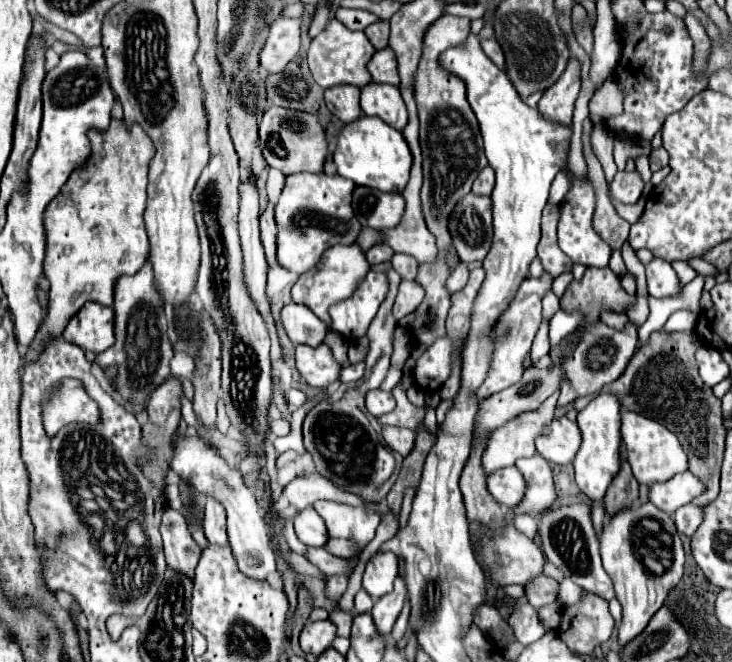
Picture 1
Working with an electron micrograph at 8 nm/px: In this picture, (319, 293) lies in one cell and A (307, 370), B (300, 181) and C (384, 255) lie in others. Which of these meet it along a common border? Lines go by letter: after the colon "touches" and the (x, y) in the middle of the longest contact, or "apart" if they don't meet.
A: apart
B: touches (322, 253)
C: touches (366, 259)

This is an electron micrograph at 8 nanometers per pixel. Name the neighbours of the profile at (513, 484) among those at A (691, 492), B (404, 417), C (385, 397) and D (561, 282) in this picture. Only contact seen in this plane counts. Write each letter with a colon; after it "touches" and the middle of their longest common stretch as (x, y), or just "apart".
A: apart
B: apart
C: apart
D: apart

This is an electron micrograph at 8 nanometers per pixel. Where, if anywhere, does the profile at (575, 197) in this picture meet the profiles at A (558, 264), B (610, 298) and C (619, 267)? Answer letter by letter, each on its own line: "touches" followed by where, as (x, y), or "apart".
A: touches (557, 238)
B: touches (597, 267)
C: touches (610, 257)

